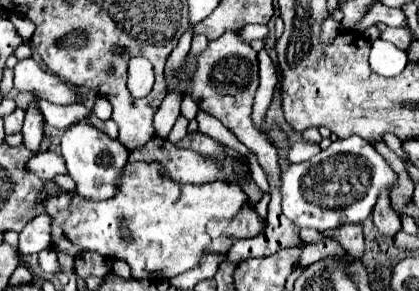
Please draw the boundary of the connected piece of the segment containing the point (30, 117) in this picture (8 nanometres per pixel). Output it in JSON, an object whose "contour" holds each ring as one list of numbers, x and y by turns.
{"contour":[[33,96,29,102,29,108,25,112,25,124,23,124,23,136,25,146,33,152,37,152,43,136,43,114,39,110,39,96]]}

